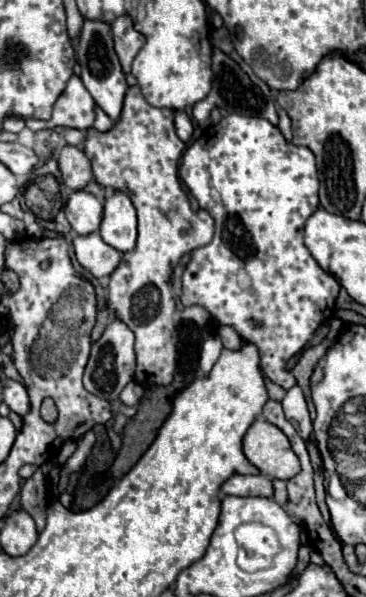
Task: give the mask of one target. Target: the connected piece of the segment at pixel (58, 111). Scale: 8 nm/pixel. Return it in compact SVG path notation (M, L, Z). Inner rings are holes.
M72 76L68 80L66 90L58 96L54 104L52 118L46 124L37 124L34 119L25 120L26 126L34 132L51 129L54 126L88 130L94 122L94 98L86 90L80 76Z

